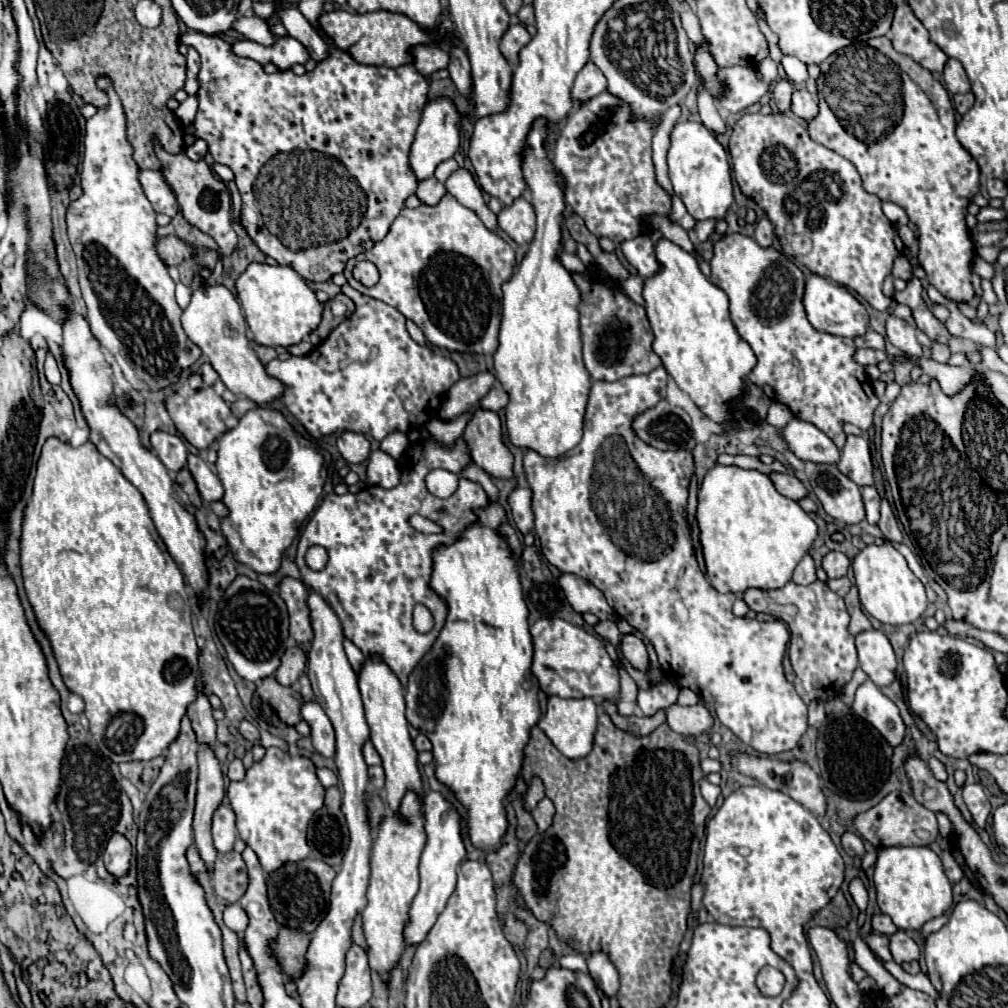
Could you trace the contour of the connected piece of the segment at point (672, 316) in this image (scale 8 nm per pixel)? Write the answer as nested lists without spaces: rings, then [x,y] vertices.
[[[660,240],[656,244],[656,258],[662,264],[662,270],[644,284],[646,314],[654,332],[654,352],[660,356],[666,372],[674,378],[678,388],[690,396],[704,416],[718,424],[732,424],[732,410],[728,402],[744,396],[744,376],[748,376],[756,366],[756,356],[748,342],[740,340],[740,334],[730,320],[726,294],[700,272],[692,254],[680,250],[668,240]]]

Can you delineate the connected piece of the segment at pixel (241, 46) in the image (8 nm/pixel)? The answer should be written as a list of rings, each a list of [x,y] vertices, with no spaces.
[[[282,36],[274,46],[262,46],[252,40],[238,40],[232,44],[232,50],[238,56],[252,58],[260,64],[276,64],[280,70],[288,70],[294,64],[306,64],[310,58],[306,48],[292,36]]]

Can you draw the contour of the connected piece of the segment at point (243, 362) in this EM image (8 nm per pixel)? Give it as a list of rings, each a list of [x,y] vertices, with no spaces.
[[[202,284],[192,292],[192,300],[182,314],[182,328],[188,338],[202,350],[204,358],[218,372],[222,382],[232,394],[244,394],[258,404],[270,402],[282,394],[282,384],[270,378],[250,348],[246,336],[246,322],[236,296],[222,284]]]

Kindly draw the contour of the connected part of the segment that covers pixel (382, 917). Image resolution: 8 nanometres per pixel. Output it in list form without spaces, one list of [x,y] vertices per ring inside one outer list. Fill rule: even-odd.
[[[406,794],[400,804],[400,814],[410,822],[404,824],[396,816],[384,818],[378,830],[378,838],[374,840],[372,860],[370,860],[370,884],[368,884],[368,904],[362,910],[362,928],[368,944],[370,968],[380,976],[384,984],[388,984],[392,970],[400,964],[400,958],[406,950],[404,928],[408,926],[408,912],[412,900],[418,892],[418,862],[426,844],[424,822],[420,814],[420,800],[414,794]]]

